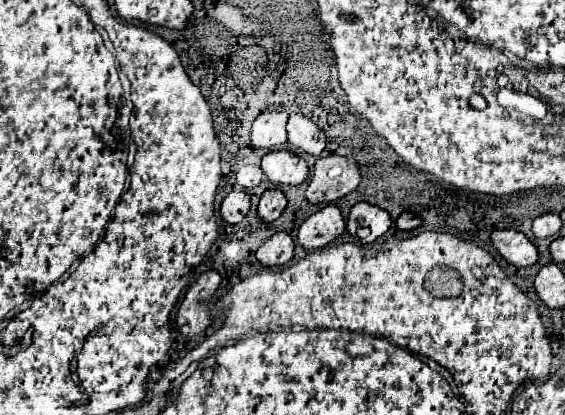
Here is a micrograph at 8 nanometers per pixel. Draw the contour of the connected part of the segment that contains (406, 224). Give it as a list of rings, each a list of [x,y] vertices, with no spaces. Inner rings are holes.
[[[404,213],[404,215],[400,215],[400,217],[396,219],[396,227],[402,229],[402,231],[412,231],[412,229],[416,229],[420,223],[422,223],[422,219],[416,217],[416,215],[412,215],[412,213]]]

